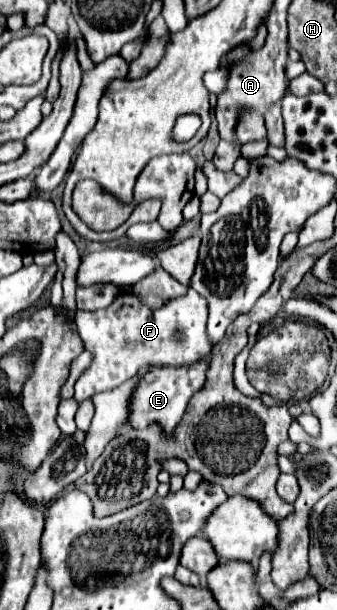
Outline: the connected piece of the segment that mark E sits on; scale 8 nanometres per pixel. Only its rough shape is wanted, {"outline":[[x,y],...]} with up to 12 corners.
{"outline":[[207,359],[153,367],[131,399],[129,425],[167,433],[205,385]]}

